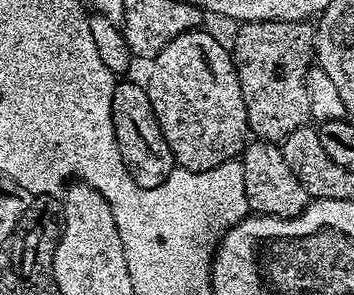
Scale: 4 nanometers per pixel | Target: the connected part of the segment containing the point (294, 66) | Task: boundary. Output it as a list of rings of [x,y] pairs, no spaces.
[[[249,22],[248,24],[239,24],[238,27],[236,27],[237,30],[235,32],[235,41],[230,41],[229,51],[231,53],[231,60],[235,64],[235,73],[237,74],[237,78],[241,82],[241,94],[245,98],[245,114],[247,115],[247,127],[252,137],[261,140],[269,140],[272,142],[281,142],[285,138],[289,138],[289,134],[293,134],[293,130],[308,127],[309,121],[311,120],[311,111],[309,110],[309,90],[307,89],[307,70],[309,67],[309,61],[306,60],[306,56],[309,56],[309,32],[306,32],[306,30],[303,28],[306,27],[304,27],[302,23],[290,24],[289,22]]]

